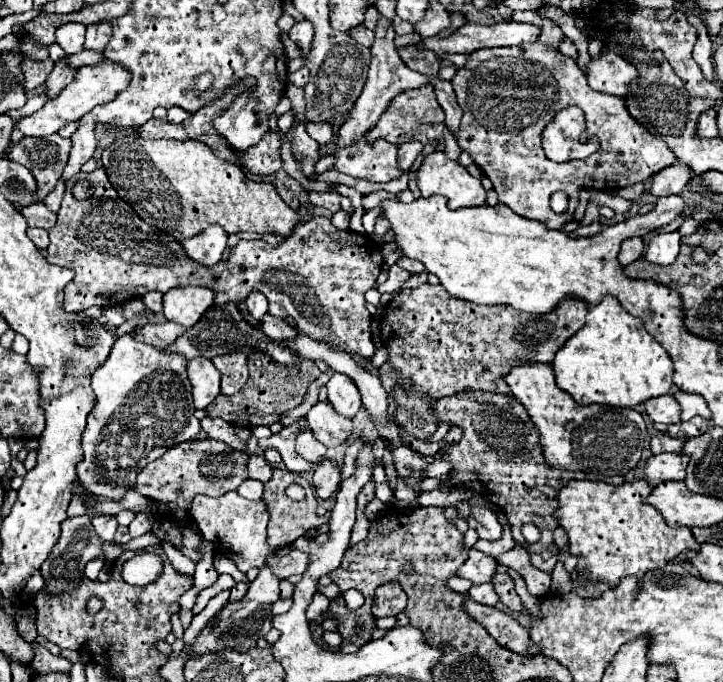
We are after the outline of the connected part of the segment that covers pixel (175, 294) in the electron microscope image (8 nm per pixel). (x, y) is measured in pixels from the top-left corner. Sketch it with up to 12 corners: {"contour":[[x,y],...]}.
{"contour":[[175,287],[167,321],[189,329],[213,305],[209,287]]}

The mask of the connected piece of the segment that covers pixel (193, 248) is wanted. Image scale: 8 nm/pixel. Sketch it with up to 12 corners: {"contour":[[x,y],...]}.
{"contour":[[219,225],[181,241],[187,257],[219,263],[227,235]]}

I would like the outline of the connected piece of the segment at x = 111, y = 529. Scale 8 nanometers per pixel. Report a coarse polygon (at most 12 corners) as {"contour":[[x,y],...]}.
{"contour":[[93,517],[91,525],[101,541],[113,541],[117,519]]}

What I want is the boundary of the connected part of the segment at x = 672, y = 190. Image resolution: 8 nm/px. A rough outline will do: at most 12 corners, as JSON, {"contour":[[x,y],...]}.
{"contour":[[683,163],[663,169],[651,179],[655,197],[679,195],[691,177]]}

